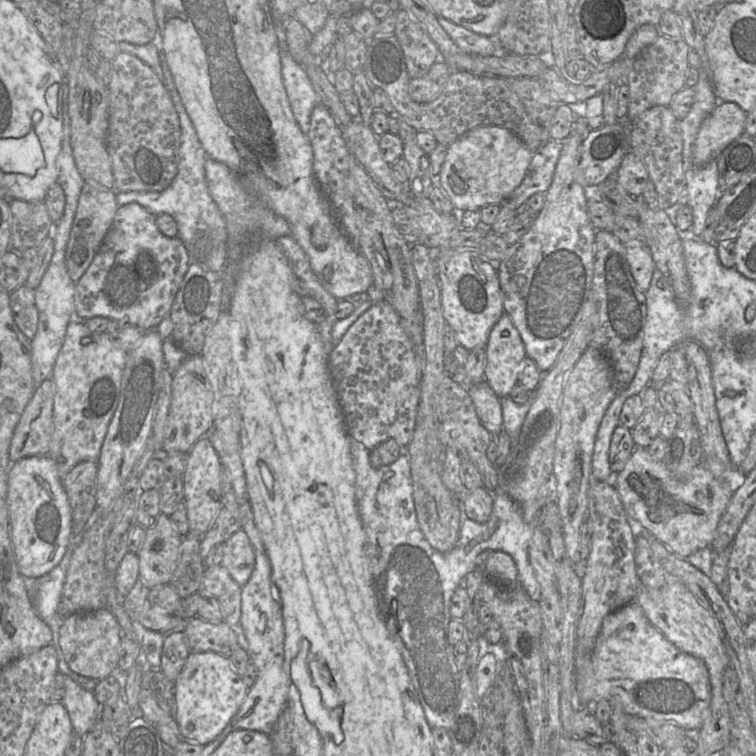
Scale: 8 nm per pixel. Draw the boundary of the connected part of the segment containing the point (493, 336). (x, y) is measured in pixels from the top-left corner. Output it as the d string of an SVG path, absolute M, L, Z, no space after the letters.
M506 314L493 326L485 346L485 381L499 397L509 397L527 357L518 330Z

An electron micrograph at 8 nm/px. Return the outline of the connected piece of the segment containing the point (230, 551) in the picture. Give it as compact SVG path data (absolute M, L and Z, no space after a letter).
M243 529L235 532L223 543L221 564L241 587L250 579L255 567L255 552Z

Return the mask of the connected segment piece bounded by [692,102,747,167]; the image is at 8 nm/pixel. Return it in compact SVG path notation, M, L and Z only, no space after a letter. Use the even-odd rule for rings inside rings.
M718 102L702 122L692 148L695 166L704 166L717 156L743 132L745 112L734 102Z

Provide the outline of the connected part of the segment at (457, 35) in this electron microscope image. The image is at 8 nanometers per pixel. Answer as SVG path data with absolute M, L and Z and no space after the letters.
M438 17L439 24L451 37L454 43L464 52L470 55L482 55L482 56L492 56L492 55L505 55L510 53L505 53L503 48L496 43L495 37L489 37L486 35L478 34L474 31L471 31L461 25L455 24L450 20L447 20L443 17Z

